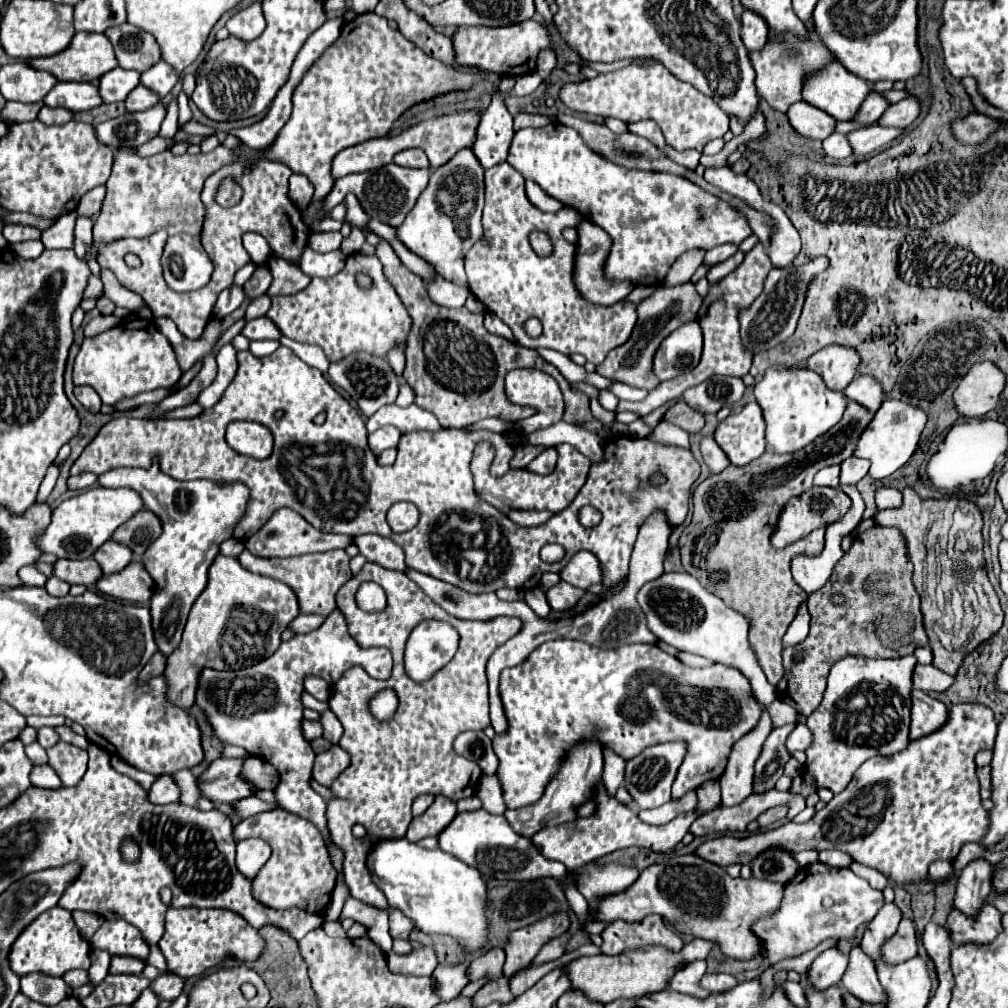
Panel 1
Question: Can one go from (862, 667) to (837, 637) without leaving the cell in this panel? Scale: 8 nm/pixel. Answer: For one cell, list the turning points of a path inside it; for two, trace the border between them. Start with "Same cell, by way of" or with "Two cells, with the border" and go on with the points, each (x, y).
Two cells, with the border (807, 717), (822, 702), (830, 670), (838, 660), (846, 656), (890, 659), (913, 655)

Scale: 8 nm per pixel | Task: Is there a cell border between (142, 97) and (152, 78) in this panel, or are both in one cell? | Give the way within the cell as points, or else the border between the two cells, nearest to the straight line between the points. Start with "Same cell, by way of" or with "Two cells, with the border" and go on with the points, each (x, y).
Two cells, with the border (140, 84), (148, 88), (148, 90), (151, 90), (153, 93), (156, 93), (160, 97), (160, 101)

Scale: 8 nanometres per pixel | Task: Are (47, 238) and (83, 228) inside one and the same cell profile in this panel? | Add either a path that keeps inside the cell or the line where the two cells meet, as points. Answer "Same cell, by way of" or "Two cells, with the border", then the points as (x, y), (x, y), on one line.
Two cells, with the border (73, 249), (75, 240), (74, 229), (77, 218)

